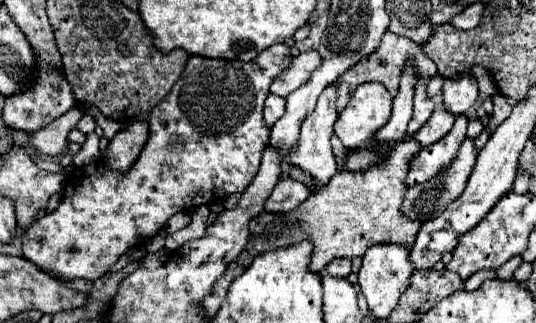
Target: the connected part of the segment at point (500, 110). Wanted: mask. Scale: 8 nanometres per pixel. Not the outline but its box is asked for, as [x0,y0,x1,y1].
[488,92,510,130]

